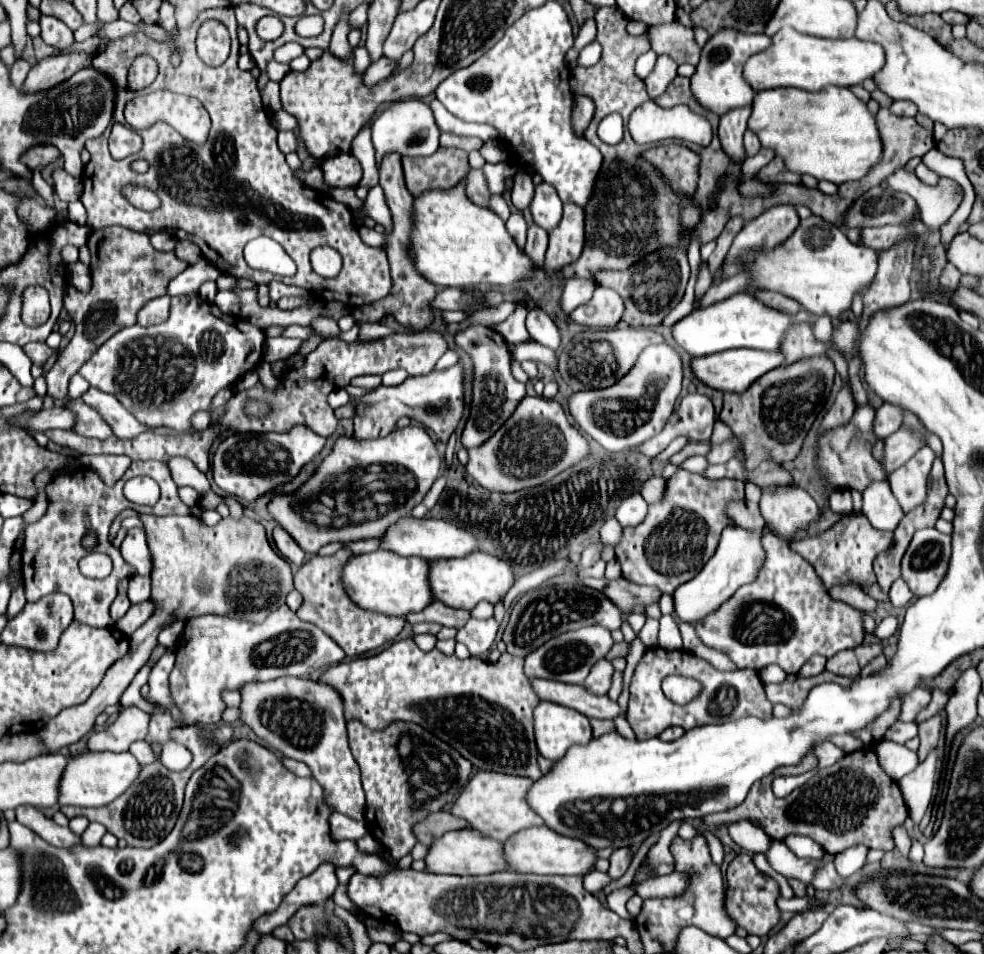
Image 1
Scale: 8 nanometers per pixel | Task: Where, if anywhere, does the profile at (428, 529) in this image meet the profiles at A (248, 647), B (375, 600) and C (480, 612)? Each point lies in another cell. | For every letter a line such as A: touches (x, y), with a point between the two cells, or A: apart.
A: apart
B: touches (406, 555)
C: apart

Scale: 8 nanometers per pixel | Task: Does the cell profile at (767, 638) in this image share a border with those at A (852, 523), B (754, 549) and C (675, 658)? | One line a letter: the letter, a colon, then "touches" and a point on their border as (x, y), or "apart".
A: touches (810, 565)
B: touches (740, 586)
C: touches (748, 668)

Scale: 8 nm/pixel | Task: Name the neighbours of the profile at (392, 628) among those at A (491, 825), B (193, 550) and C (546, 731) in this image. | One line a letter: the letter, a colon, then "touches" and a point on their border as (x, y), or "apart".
A: apart
B: touches (293, 579)
C: apart

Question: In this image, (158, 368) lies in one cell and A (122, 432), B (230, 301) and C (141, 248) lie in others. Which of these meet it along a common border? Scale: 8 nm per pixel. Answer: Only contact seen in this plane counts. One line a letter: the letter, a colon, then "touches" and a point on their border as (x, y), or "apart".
A: touches (118, 401)
B: touches (222, 311)
C: touches (103, 343)

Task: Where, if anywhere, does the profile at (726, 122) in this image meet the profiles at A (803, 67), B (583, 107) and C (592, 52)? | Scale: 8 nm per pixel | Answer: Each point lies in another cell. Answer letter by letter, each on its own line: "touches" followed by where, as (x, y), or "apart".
A: apart
B: apart
C: apart

